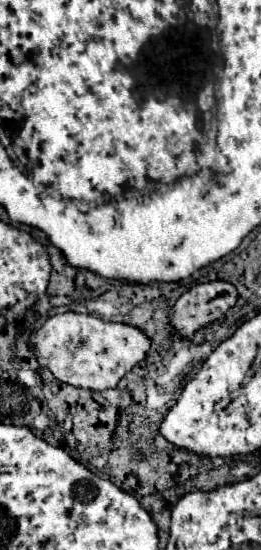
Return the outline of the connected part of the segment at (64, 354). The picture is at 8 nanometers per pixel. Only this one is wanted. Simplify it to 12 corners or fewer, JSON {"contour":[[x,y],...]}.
{"contour":[[93,314],[51,316],[29,350],[57,380],[107,390],[149,338]]}

